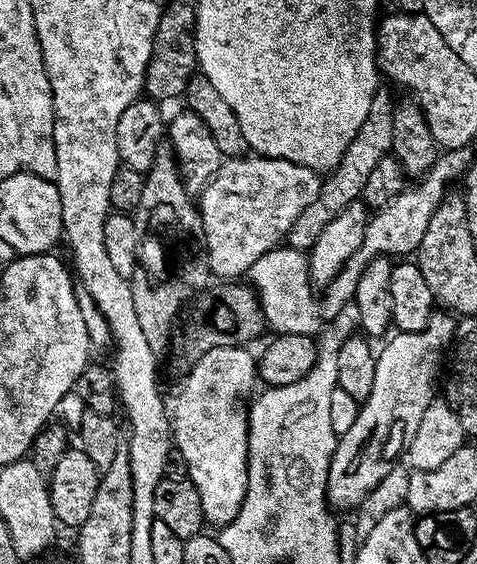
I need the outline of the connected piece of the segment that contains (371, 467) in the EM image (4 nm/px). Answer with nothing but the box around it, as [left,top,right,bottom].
[326,314,455,509]

